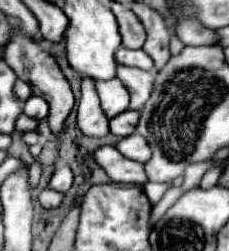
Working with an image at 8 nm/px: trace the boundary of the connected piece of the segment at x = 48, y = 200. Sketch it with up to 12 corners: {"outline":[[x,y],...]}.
{"outline":[[51,188],[39,194],[43,208],[61,206],[65,194]]}

